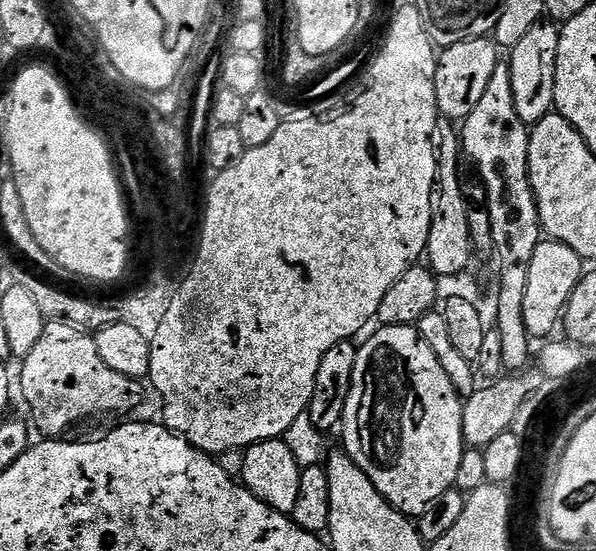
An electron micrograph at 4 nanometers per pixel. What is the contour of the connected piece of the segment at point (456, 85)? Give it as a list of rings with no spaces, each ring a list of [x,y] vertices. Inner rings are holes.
[[[474,37],[466,41],[449,43],[439,52],[434,73],[434,97],[436,110],[445,119],[462,121],[478,105],[494,74],[494,69],[502,61],[502,51],[495,38]]]

